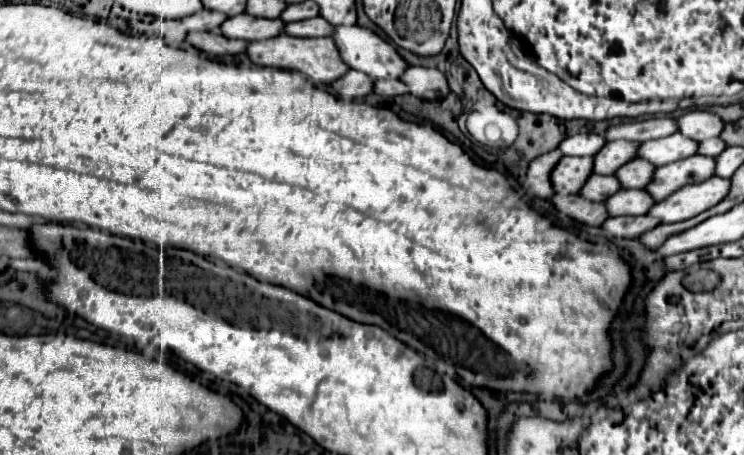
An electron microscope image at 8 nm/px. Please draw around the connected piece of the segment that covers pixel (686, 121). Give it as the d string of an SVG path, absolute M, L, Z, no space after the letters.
M690 110L690 112L682 114L680 118L676 118L676 124L678 124L680 134L684 134L696 142L718 136L724 128L724 122L716 114L706 112L706 110Z

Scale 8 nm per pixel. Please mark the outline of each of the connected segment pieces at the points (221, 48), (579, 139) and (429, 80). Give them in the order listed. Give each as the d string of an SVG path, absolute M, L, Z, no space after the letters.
M194 34L188 36L188 40L194 42L194 46L212 58L220 54L242 54L246 50L246 40L228 40L222 34Z
M574 134L568 136L560 142L558 150L566 156L594 156L596 152L600 152L600 148L606 144L606 140L602 140L600 134Z
M408 68L400 80L406 84L412 96L422 100L442 100L450 92L444 74L430 68Z

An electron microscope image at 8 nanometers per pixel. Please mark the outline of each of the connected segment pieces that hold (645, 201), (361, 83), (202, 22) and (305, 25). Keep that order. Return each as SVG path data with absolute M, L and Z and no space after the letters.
M618 190L616 194L604 200L604 206L610 216L626 216L626 214L646 214L654 200L646 196L642 190Z
M348 70L342 78L338 78L332 84L332 88L342 100L358 100L372 92L372 80L370 80L370 76L366 76L362 72Z
M198 10L192 16L182 18L180 22L184 24L186 30L208 30L214 32L220 28L220 24L226 20L226 16L222 16L220 12L210 12L210 10Z
M320 16L302 20L302 22L290 22L290 24L284 24L284 28L282 28L282 34L302 38L326 37L330 36L330 32L332 32L332 26L326 20L322 20Z

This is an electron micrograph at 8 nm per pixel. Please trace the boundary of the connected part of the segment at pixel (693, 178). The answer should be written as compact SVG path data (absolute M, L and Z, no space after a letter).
M694 154L684 160L658 166L654 170L652 180L648 182L648 186L644 190L650 196L654 196L654 200L664 200L670 192L674 192L686 184L696 184L710 176L714 176L714 158Z

